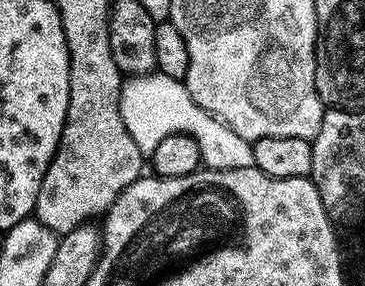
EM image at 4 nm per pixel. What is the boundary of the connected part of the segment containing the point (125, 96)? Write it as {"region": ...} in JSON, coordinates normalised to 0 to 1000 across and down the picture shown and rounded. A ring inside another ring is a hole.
{"region":[[[425,252],[395,269],[353,269],[337,290],[329,385],[356,476],[367,476],[367,500],[378,503],[378,517],[397,545],[419,538],[433,517],[433,503],[444,503],[444,490],[455,490],[466,476],[518,469],[542,503],[556,577],[573,594],[688,594],[701,577],[693,500],[663,490],[663,476],[652,476],[652,462],[641,462],[622,434],[575,406],[575,392],[564,392],[537,360],[532,336],[521,336],[512,297],[488,280],[466,280],[466,266]]]}

